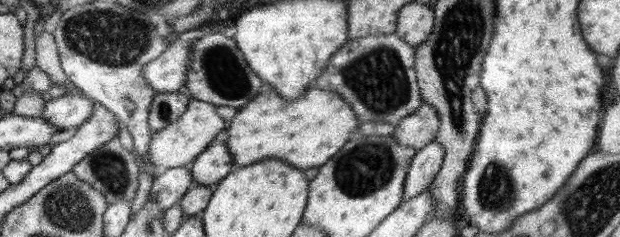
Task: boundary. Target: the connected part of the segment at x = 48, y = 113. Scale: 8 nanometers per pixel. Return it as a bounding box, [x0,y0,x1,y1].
[41,91,95,131]

